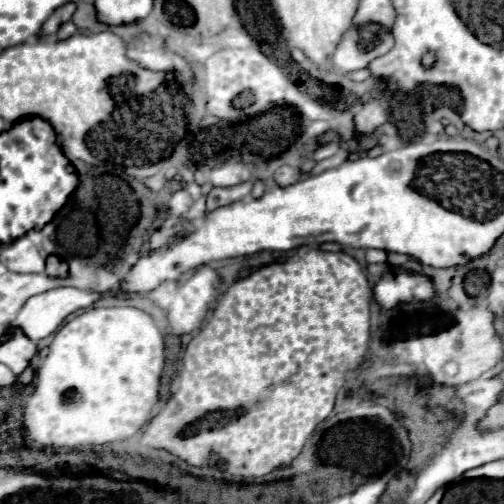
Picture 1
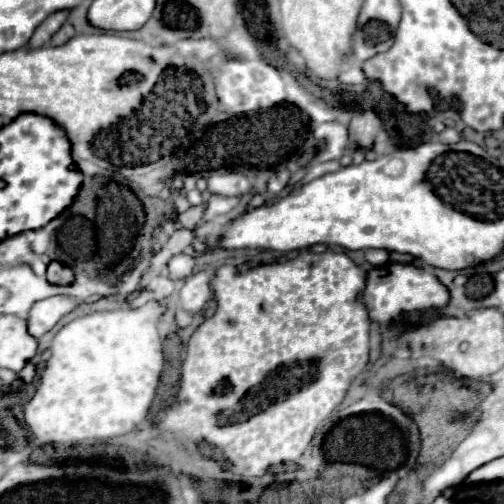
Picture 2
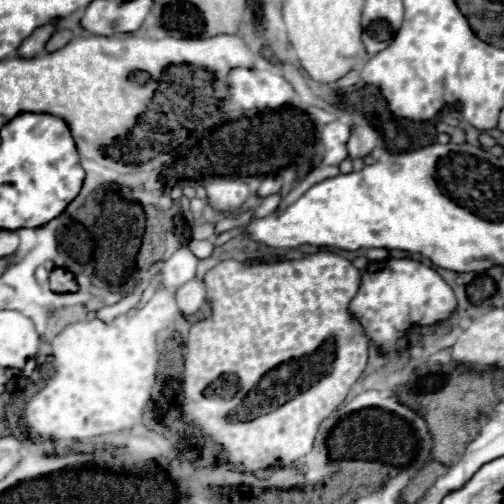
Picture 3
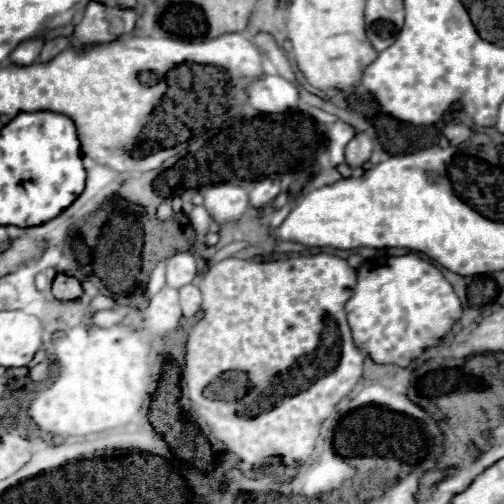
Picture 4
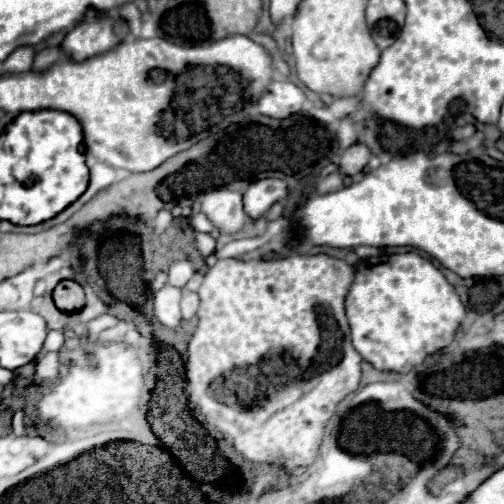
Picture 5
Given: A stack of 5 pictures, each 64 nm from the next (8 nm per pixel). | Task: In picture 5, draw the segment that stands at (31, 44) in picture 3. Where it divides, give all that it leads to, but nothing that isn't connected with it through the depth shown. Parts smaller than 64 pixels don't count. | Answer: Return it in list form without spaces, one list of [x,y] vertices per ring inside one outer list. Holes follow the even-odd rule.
[[[22,46],[16,48],[16,52],[12,52],[6,60],[4,60],[4,72],[28,72],[32,68],[32,60],[34,60],[34,48],[30,46]]]

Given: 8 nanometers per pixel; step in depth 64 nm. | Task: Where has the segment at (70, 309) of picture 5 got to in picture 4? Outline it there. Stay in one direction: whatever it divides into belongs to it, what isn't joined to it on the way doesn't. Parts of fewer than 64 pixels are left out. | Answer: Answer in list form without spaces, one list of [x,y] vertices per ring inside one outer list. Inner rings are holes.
[[[58,274],[54,278],[54,284],[52,284],[52,294],[54,298],[58,300],[64,300],[64,302],[70,302],[70,300],[78,300],[82,298],[84,290],[80,286],[80,282],[72,276],[66,276],[66,274]]]

